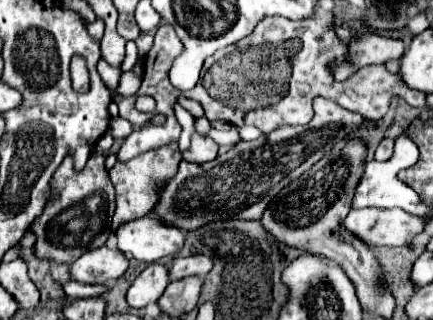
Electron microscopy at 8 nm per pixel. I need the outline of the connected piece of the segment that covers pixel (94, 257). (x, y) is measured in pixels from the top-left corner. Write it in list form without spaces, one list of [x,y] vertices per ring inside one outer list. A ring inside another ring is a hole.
[[[98,247],[94,251],[86,251],[76,261],[70,263],[70,277],[80,283],[90,285],[106,285],[116,281],[128,269],[128,259],[116,251]]]

